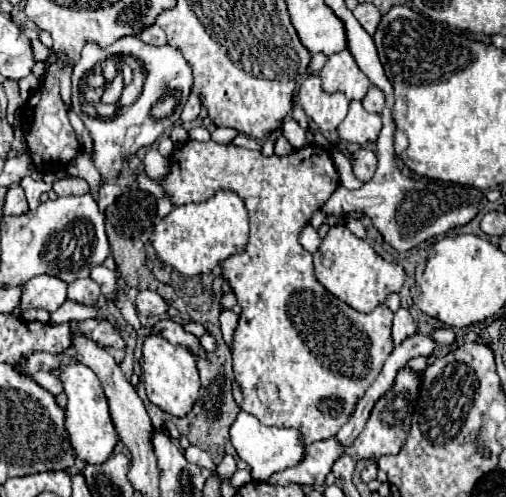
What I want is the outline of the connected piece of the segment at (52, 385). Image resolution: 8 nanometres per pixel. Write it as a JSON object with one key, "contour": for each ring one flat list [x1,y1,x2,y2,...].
{"contour":[[37,371,37,373,33,373,31,379,33,379,37,385,41,385,43,389,47,389,49,393,53,393,53,395,59,395,59,393,63,391,63,385,61,385,61,381,59,381,59,377,57,377,55,373]]}

